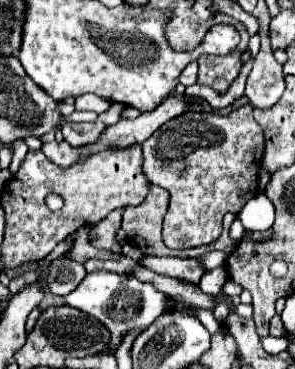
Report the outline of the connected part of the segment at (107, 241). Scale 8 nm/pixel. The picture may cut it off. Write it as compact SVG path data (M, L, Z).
M117 208L113 210L105 220L97 222L93 228L91 228L91 234L89 234L89 242L95 246L95 248L107 248L107 250L113 250L113 252L119 252L119 244L115 240L115 232L121 228L121 214L123 214L123 208Z

